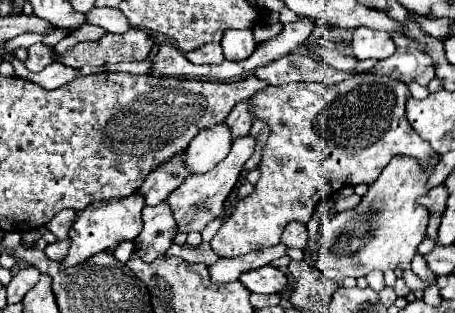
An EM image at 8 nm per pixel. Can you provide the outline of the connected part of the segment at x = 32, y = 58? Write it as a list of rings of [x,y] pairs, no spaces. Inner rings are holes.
[[[36,43],[32,47],[28,47],[28,59],[24,61],[24,65],[30,71],[42,71],[44,67],[48,67],[50,63],[54,63],[54,53],[52,47],[46,43]]]

